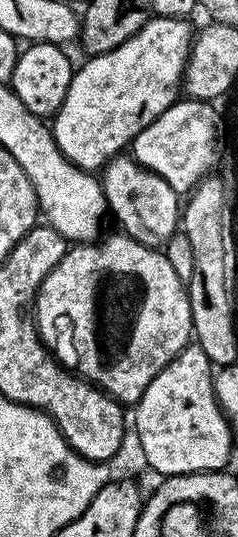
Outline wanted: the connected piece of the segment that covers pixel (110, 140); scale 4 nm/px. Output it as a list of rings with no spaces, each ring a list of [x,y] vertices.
[[[154,16],[143,26],[136,34],[132,34],[132,38],[128,38],[128,42],[124,42],[118,48],[108,50],[99,56],[90,56],[87,64],[78,64],[72,82],[68,86],[68,94],[64,98],[64,102],[60,106],[60,110],[52,117],[52,131],[54,140],[58,143],[58,148],[64,153],[69,160],[78,168],[82,168],[85,172],[97,173],[105,168],[106,163],[119,155],[123,150],[129,149],[133,145],[134,140],[140,134],[140,130],[144,130],[152,122],[156,122],[156,118],[160,118],[160,114],[164,114],[164,110],[168,110],[168,106],[172,106],[174,101],[179,99],[180,89],[184,84],[184,73],[186,71],[186,63],[190,57],[190,45],[192,43],[192,28],[190,32],[189,19],[183,18],[164,18],[163,16]]]

